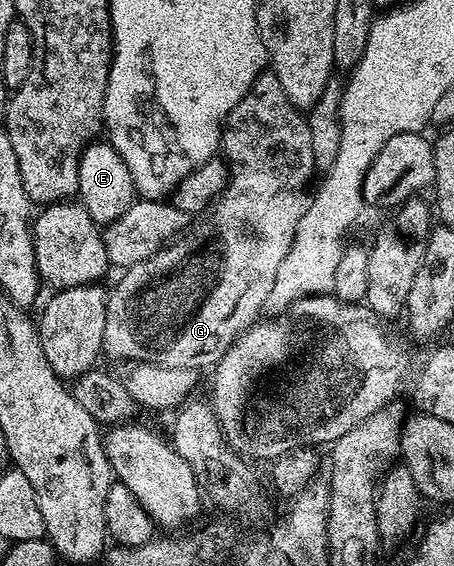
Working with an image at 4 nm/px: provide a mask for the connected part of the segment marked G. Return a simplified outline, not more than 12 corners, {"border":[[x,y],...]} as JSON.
{"border":[[273,70],[222,128],[230,180],[125,269],[103,353],[217,364],[259,319],[316,176]]}

